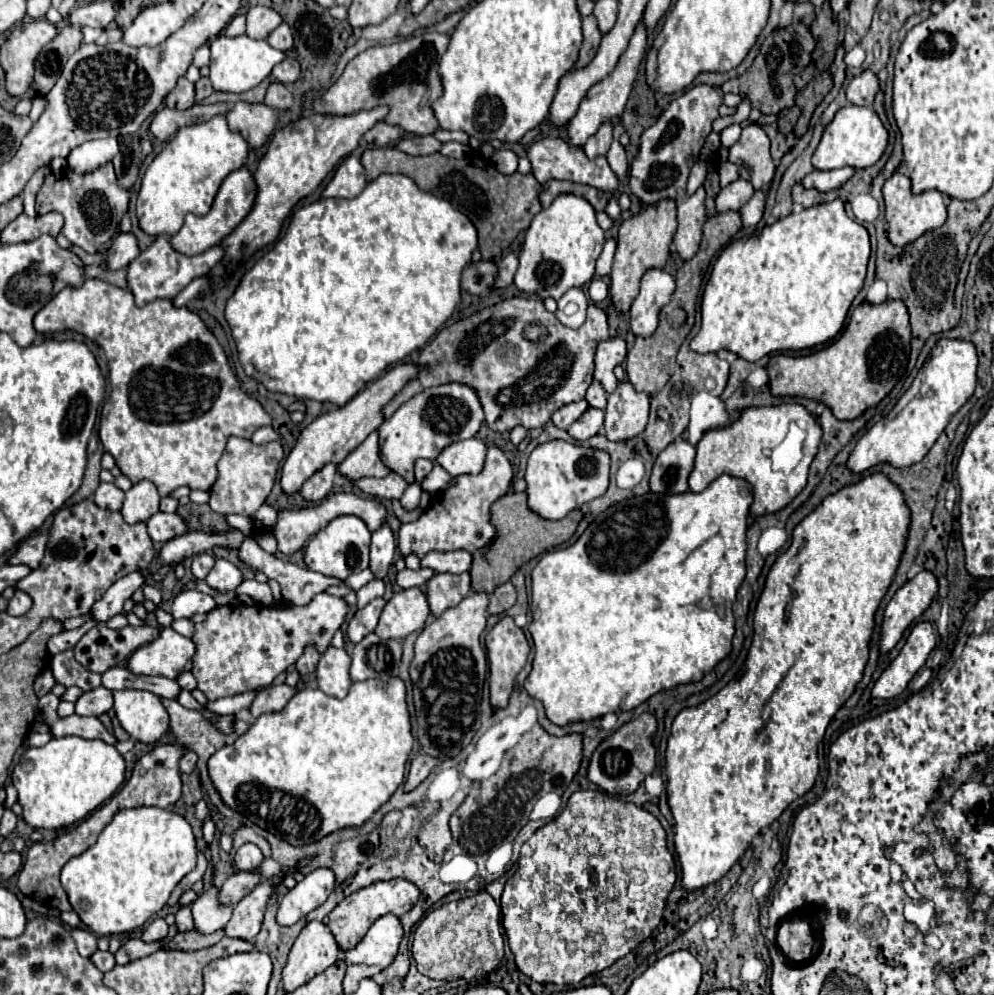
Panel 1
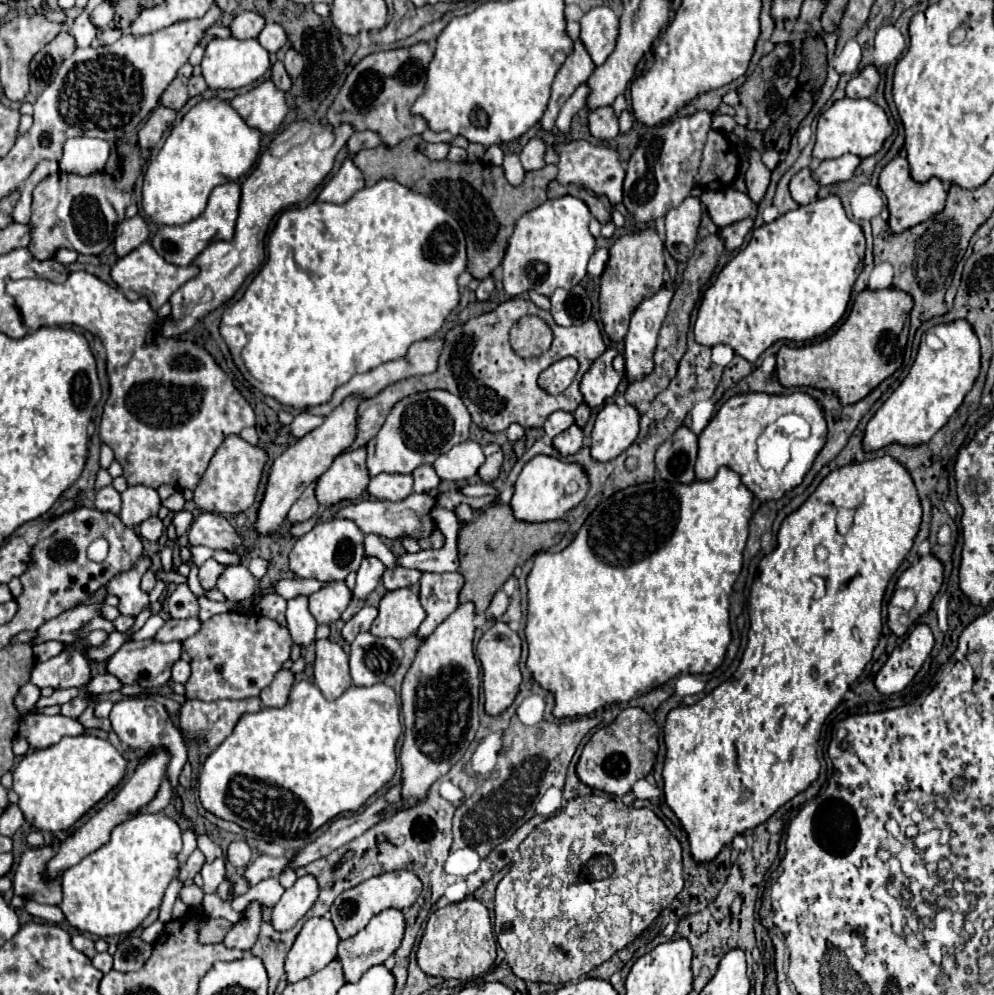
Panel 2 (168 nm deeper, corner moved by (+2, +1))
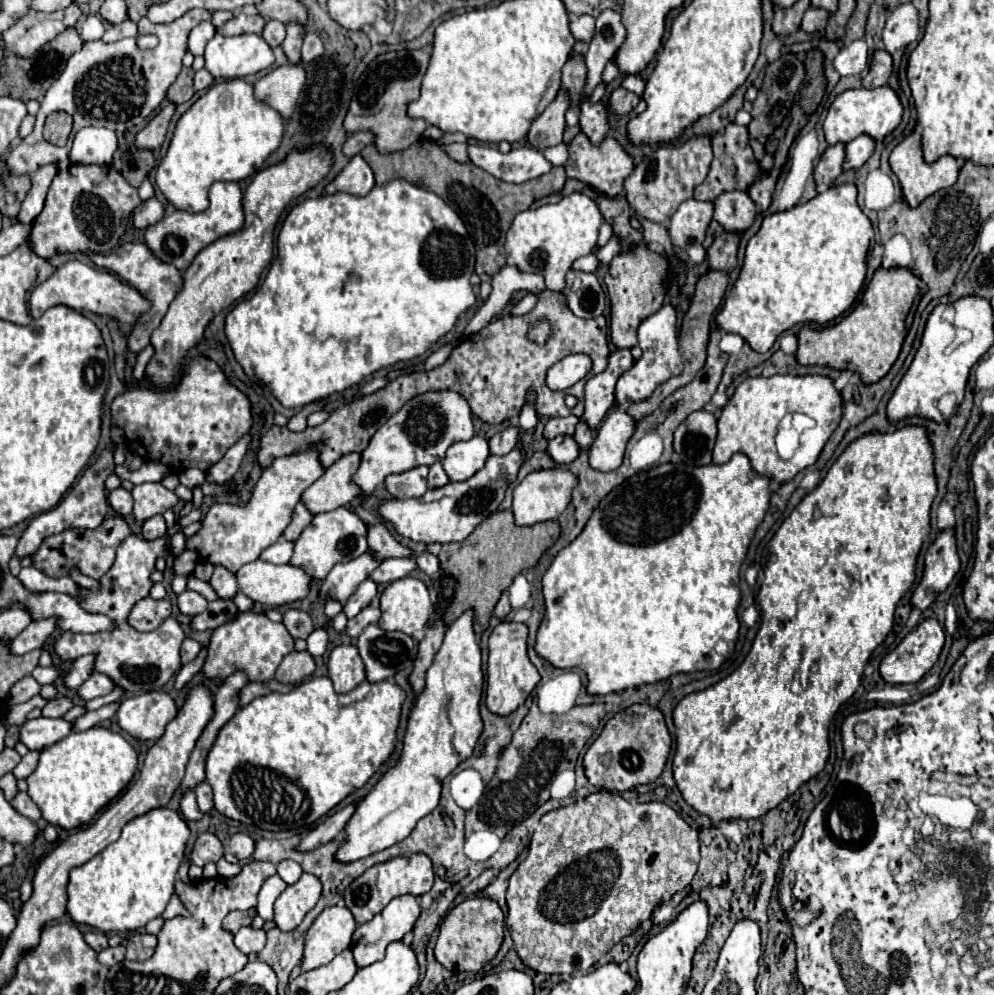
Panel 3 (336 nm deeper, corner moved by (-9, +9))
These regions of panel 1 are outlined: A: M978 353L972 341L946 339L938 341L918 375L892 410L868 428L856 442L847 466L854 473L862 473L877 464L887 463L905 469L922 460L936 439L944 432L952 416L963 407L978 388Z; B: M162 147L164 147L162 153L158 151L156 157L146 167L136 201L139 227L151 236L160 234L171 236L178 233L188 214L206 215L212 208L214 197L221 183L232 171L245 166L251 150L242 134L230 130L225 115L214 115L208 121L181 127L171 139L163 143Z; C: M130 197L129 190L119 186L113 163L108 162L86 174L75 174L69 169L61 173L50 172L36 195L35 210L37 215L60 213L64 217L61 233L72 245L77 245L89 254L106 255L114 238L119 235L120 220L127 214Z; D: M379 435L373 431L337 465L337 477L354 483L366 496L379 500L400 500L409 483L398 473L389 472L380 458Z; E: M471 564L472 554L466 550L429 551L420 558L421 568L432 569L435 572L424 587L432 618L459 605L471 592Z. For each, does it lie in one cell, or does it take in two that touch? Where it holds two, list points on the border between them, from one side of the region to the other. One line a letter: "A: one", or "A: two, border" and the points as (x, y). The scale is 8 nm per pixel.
A: one
B: one
C: one
D: two, border (388, 471), (382, 477), (363, 476), (353, 482)
E: two, border (468, 572), (451, 572), (435, 573)

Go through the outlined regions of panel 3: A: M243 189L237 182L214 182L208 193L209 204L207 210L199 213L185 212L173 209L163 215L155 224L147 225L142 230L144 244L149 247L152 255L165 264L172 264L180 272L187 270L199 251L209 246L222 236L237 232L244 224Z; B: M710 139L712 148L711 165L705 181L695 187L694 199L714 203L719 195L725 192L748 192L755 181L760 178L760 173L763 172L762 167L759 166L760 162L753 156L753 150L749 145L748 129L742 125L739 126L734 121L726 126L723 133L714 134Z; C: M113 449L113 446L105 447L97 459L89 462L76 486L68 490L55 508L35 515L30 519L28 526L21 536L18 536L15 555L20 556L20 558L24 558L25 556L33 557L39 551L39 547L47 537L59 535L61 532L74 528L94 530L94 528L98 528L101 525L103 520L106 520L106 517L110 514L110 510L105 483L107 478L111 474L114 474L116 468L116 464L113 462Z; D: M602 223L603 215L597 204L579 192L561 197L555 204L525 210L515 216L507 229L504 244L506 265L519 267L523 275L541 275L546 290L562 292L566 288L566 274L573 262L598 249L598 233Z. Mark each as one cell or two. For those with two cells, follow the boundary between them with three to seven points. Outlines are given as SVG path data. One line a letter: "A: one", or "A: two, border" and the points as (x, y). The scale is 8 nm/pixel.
A: one
B: one
C: one
D: one

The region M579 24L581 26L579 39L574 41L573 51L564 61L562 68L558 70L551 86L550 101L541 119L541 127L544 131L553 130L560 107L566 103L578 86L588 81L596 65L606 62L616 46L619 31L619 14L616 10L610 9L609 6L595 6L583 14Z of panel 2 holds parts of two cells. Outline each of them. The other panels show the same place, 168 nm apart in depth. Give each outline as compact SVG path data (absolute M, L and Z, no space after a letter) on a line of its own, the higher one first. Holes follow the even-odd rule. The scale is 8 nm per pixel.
M595 6L583 14L579 24L579 39L590 58L594 64L604 64L616 46L619 31L618 12L609 6Z
M576 39L573 51L554 77L550 101L541 119L541 127L544 131L553 130L560 107L566 103L578 86L588 81L589 76L595 71L596 65L581 39Z

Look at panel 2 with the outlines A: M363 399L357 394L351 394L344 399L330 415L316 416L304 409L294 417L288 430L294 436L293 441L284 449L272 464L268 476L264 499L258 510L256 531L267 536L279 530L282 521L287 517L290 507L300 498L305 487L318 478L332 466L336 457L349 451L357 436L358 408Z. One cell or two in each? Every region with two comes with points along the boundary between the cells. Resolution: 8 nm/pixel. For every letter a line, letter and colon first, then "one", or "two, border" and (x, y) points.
A: two, border (324, 417), (317, 426), (300, 437), (294, 438)

